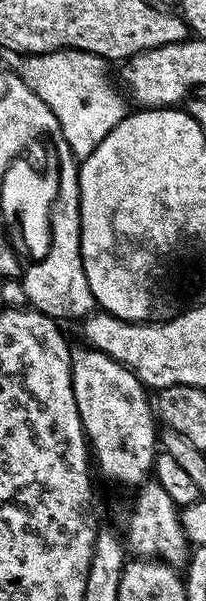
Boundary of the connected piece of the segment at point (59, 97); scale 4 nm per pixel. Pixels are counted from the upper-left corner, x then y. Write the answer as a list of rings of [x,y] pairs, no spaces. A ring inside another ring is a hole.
[[[58,49],[54,53],[39,53],[25,58],[20,75],[40,99],[56,115],[58,133],[75,158],[92,155],[96,147],[120,123],[128,112],[128,101],[118,94],[110,82],[108,62],[94,53],[82,53],[79,49]]]

